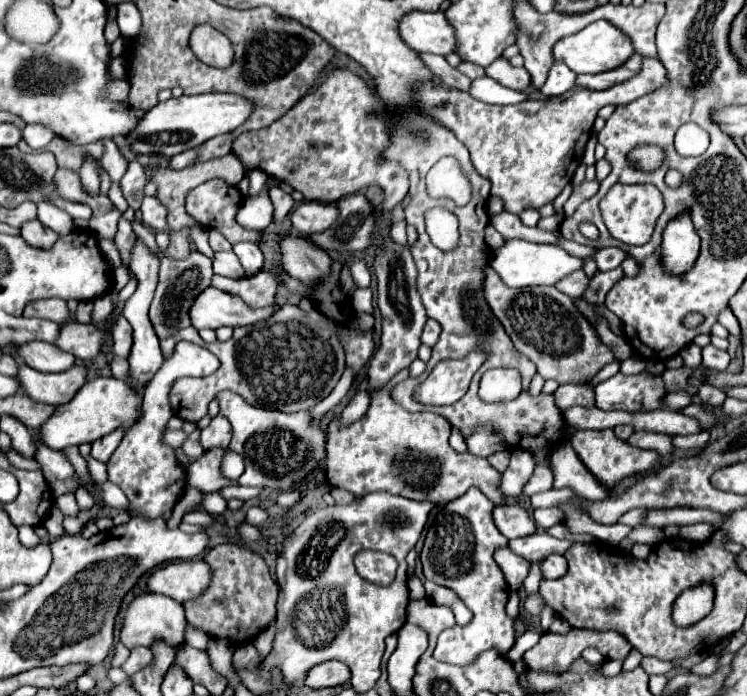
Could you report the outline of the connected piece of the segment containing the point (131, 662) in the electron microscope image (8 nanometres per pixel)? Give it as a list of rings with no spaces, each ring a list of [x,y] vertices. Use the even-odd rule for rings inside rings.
[[[136,646],[136,648],[130,650],[130,656],[128,656],[128,660],[122,664],[122,670],[124,670],[128,676],[132,676],[132,674],[136,674],[138,670],[142,670],[146,664],[150,664],[150,660],[152,660],[152,652],[150,652],[148,648]]]

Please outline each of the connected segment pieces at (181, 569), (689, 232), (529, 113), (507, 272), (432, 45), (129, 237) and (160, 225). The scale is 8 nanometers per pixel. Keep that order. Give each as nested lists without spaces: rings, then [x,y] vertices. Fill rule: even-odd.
[[[200,558],[176,560],[162,564],[148,578],[148,592],[176,598],[178,602],[192,600],[210,584],[210,570]]]
[[[690,216],[674,218],[666,230],[662,240],[664,254],[664,272],[666,274],[684,274],[692,270],[700,250],[700,238],[692,226]]]
[[[650,56],[642,58],[642,70],[628,82],[616,84],[602,92],[574,88],[560,98],[528,100],[512,106],[494,106],[474,100],[468,92],[446,88],[436,82],[416,84],[414,110],[426,114],[436,124],[452,130],[458,140],[468,148],[476,172],[490,180],[490,196],[504,202],[512,214],[522,214],[528,208],[540,210],[550,204],[564,186],[572,180],[584,146],[590,138],[596,114],[606,104],[628,104],[642,94],[650,94],[666,80],[664,66]]]
[[[506,240],[504,246],[492,250],[490,266],[500,276],[506,286],[536,286],[536,284],[556,284],[560,278],[568,276],[572,270],[582,268],[582,260],[568,254],[560,246],[548,244],[534,244],[526,240]]]
[[[408,12],[398,22],[398,34],[416,52],[440,56],[454,52],[454,32],[442,12]]]
[[[120,218],[114,241],[116,246],[118,246],[118,250],[120,250],[122,260],[130,262],[130,252],[132,251],[132,246],[134,246],[136,238],[137,236],[132,229],[131,222],[125,218]]]
[[[144,198],[140,212],[144,226],[152,230],[170,230],[166,224],[166,208],[156,198]]]

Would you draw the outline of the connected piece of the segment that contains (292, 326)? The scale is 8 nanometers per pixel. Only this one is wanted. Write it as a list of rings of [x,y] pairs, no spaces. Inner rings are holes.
[[[284,304],[270,318],[234,328],[234,336],[226,342],[206,344],[198,331],[189,326],[176,336],[160,341],[164,358],[169,358],[174,344],[188,340],[210,348],[220,358],[220,368],[206,378],[180,378],[170,392],[174,416],[186,422],[198,422],[206,416],[208,404],[220,390],[240,394],[248,404],[264,410],[280,410],[284,414],[306,412],[324,400],[344,372],[344,350],[336,328],[318,310],[302,312],[298,306]]]

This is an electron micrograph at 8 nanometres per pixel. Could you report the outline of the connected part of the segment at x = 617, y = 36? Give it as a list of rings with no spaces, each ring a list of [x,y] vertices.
[[[606,20],[592,22],[584,30],[576,32],[572,36],[560,38],[560,42],[556,42],[552,46],[554,60],[564,62],[576,74],[600,74],[600,72],[606,72],[606,70],[614,70],[616,66],[626,62],[632,56],[632,52],[634,50],[632,50],[630,40]]]

